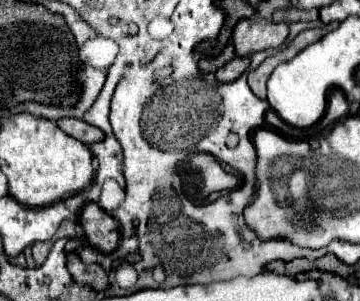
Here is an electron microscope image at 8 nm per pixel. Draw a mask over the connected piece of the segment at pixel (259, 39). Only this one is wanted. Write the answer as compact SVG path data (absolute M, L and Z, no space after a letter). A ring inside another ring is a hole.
M259 16L241 20L235 26L233 38L231 38L235 46L235 56L251 56L267 48L279 48L285 42L287 34L289 34L289 28L285 22L273 24Z

